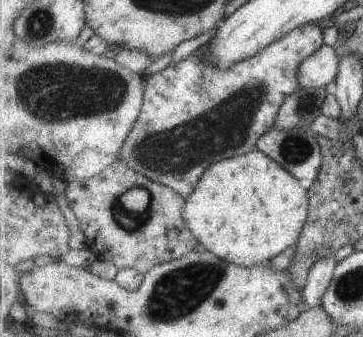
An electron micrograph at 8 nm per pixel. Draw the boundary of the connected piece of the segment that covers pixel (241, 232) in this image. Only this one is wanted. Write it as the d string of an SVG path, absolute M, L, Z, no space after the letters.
M255 149L249 154L228 158L209 167L197 183L196 189L186 198L183 220L193 236L206 250L239 266L272 261L276 256L295 246L310 215L310 193L301 181L284 169L263 151Z

